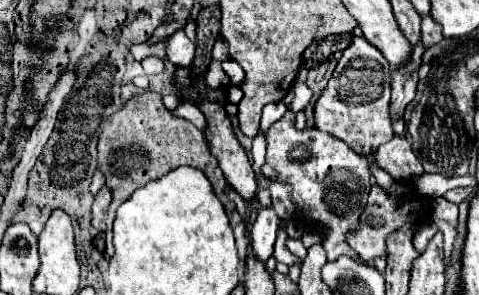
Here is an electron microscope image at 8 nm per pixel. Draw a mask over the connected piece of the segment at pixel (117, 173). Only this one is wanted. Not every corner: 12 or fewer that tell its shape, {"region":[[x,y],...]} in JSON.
{"region":[[145,91],[101,123],[111,225],[135,189],[189,165],[205,173],[247,259],[243,217],[205,135]]}

